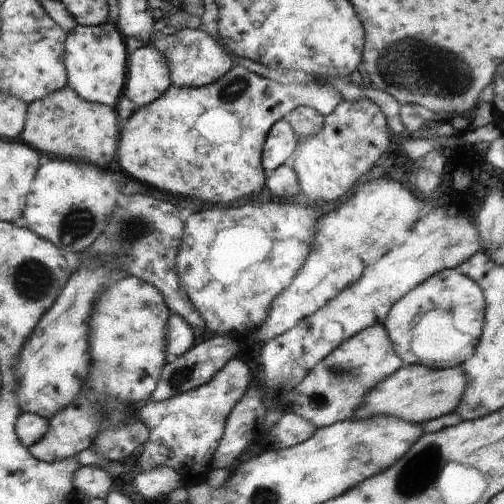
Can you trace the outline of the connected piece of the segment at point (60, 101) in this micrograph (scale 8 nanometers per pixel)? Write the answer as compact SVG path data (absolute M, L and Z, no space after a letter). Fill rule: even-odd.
M67 86L44 99L36 100L28 108L27 127L23 129L23 142L32 149L44 152L47 157L84 161L99 168L108 167L116 156L120 130L118 116L108 106L83 100L74 89Z

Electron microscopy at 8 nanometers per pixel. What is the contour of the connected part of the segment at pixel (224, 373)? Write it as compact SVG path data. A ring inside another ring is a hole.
M234 358L210 380L199 388L184 392L169 400L150 400L137 406L136 416L151 430L149 440L144 444L137 468L153 470L163 465L180 474L184 487L204 481L212 467L211 461L223 438L225 424L232 408L246 393L251 384L252 370L242 359Z

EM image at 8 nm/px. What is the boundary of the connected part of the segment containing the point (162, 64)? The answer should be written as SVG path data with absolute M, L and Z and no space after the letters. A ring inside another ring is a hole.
M145 45L130 52L127 91L124 96L138 107L157 100L171 85L169 64L153 45Z

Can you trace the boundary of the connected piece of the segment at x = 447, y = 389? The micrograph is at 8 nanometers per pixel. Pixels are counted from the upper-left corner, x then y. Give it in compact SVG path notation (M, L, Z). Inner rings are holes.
M422 364L408 365L384 378L380 384L376 384L376 387L364 396L364 404L356 410L354 419L396 416L408 422L424 424L455 412L466 384L468 380L466 380L462 366L430 369Z

